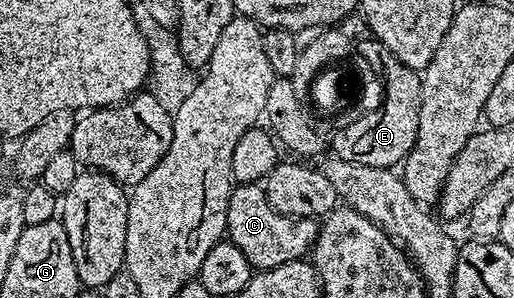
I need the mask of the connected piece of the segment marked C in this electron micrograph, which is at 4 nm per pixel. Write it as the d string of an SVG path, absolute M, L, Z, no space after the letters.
M238 183L230 190L225 236L236 243L240 251L244 251L244 259L248 259L255 270L271 269L284 263L303 260L313 250L319 228L319 222L315 218L280 215L280 211L276 211L276 207L268 203L265 188L261 184Z

